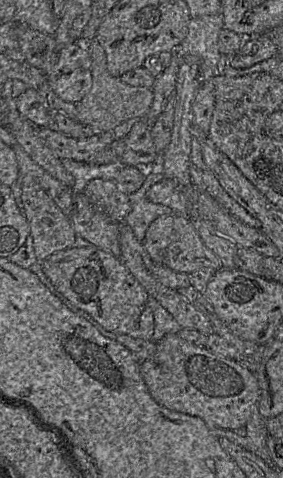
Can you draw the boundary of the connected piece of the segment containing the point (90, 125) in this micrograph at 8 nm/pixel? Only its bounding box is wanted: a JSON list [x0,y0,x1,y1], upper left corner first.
[76,39,153,133]

